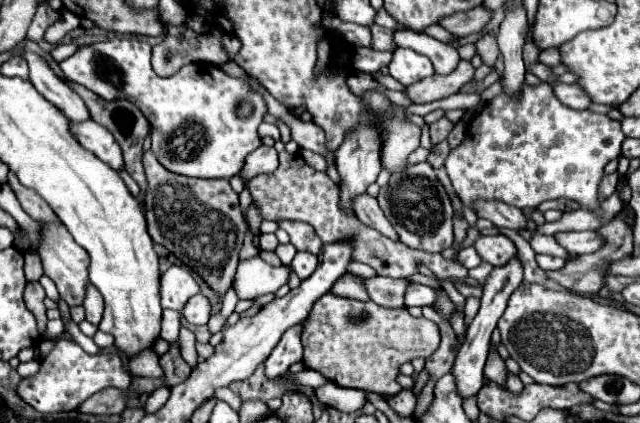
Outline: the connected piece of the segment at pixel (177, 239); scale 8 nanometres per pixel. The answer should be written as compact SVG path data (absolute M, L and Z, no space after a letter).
M151 150L143 156L143 166L147 176L143 204L147 212L149 236L155 244L165 246L185 266L197 272L205 284L219 298L223 298L233 282L245 234L239 196L233 192L229 180L187 178L165 170Z

